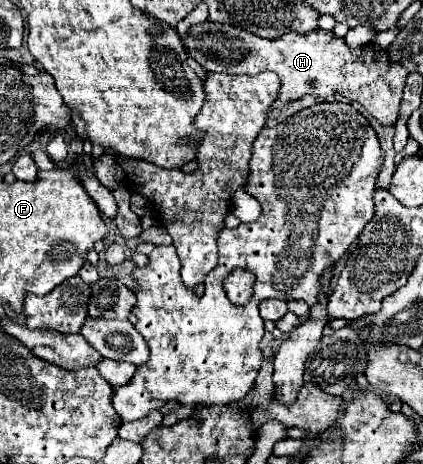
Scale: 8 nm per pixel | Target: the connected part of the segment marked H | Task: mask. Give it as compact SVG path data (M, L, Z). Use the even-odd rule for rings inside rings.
M203 21L189 29L183 47L189 55L213 73L231 75L255 75L261 71L273 71L279 75L281 91L271 109L281 109L285 103L301 99L305 95L329 97L341 95L349 101L359 103L373 115L381 125L395 125L399 117L401 95L405 87L407 69L387 63L387 51L375 53L371 45L351 49L343 39L335 39L329 31L309 31L307 35L285 33L277 39L257 37L241 27L221 25Z

